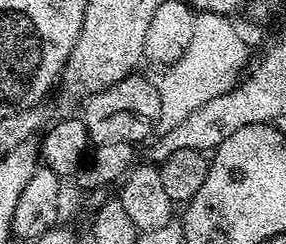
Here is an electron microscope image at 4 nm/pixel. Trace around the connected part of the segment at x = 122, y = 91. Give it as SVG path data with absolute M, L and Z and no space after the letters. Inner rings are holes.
M131 73L114 85L113 92L98 93L85 101L82 121L93 145L119 142L138 144L155 129L160 112L160 96L153 81L139 74Z

